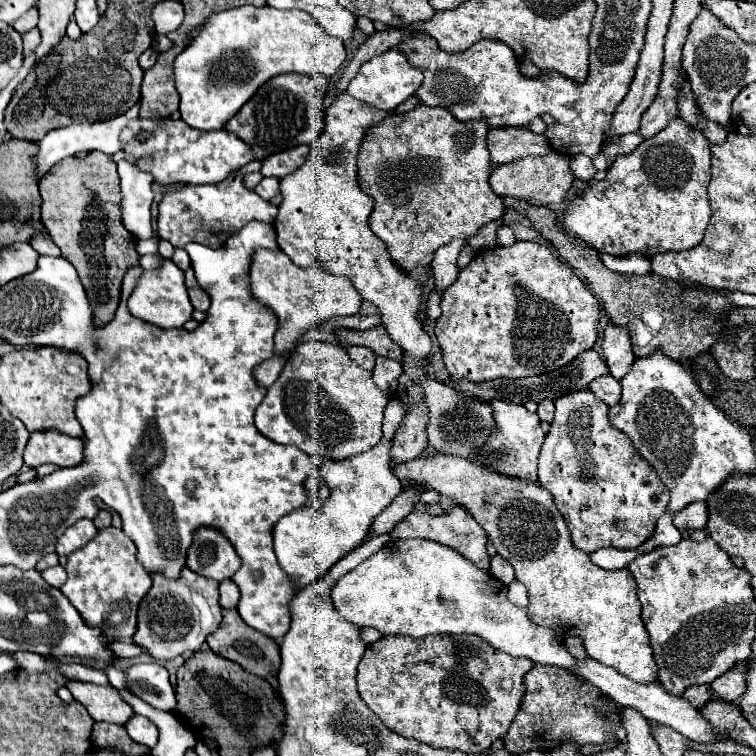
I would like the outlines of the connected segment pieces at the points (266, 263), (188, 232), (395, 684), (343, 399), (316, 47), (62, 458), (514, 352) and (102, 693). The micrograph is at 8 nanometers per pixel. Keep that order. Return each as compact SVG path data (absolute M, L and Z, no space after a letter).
M264 247L256 249L252 255L250 291L254 299L258 299L258 303L262 303L264 307L272 309L280 321L274 337L274 349L280 355L292 351L314 323L326 321L330 317L356 315L362 305L358 291L346 277L330 275L322 269L302 269L294 265L282 251L268 251Z
M236 171L220 183L184 184L178 189L166 191L162 201L158 203L158 219L156 219L158 237L170 241L174 247L180 249L184 249L186 243L190 241L198 241L208 247L222 247L230 235L240 231L240 227L244 227L250 221L274 223L278 207L270 205L260 195L246 189L242 179L244 175Z
M386 635L366 647L366 653L358 665L358 691L366 705L394 733L440 749L480 753L490 749L496 739L506 735L524 697L524 675L532 667L532 661L496 651L480 637L472 635L428 635L424 639L412 639L410 635Z
M314 341L296 347L288 365L256 409L256 427L270 441L280 445L294 445L312 457L346 459L350 455L360 455L372 449L382 439L382 415L386 405L388 397L376 387L372 373L358 367L344 347Z
M244 5L212 13L204 31L174 61L180 115L194 129L222 129L268 79L282 73L322 73L332 77L344 61L344 43L326 35L306 11Z
M56 429L34 431L24 451L24 463L28 467L38 467L44 463L54 463L58 467L76 467L82 459L84 441L78 437L64 435Z
M516 241L512 247L490 247L478 253L468 267L460 269L456 283L444 291L440 307L442 317L436 323L436 337L452 379L522 379L548 373L570 363L582 351L592 349L598 337L598 299L566 263L534 241Z
M70 681L66 687L74 695L74 699L86 707L88 715L94 721L126 725L126 721L134 715L132 707L110 685L102 687L102 685L94 685L94 683Z

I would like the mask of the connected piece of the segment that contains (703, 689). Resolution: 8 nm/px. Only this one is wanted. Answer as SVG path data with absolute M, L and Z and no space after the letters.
M696 685L696 687L688 687L688 691L684 691L682 695L684 699L688 699L692 703L692 707L704 707L704 703L708 703L712 699L710 687L708 685Z

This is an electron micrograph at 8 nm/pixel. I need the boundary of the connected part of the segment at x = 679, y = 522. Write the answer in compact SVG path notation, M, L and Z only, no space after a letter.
M692 503L688 507L684 507L684 511L680 511L674 517L674 525L680 529L682 537L686 539L690 535L690 531L696 529L704 529L706 527L706 519L708 519L708 509L706 503Z

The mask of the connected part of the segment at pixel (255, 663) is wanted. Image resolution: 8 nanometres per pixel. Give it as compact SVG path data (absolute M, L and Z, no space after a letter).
M222 609L222 623L220 623L220 627L206 639L206 643L208 643L208 647L210 647L214 653L218 653L218 655L222 655L222 657L226 657L226 659L238 663L238 665L244 667L248 673L254 673L254 675L258 675L258 677L276 675L278 669L280 669L278 643L276 643L274 639L270 639L270 637L264 637L260 631L248 627L248 625L242 621L242 617L238 615L238 611L234 611L234 609Z

